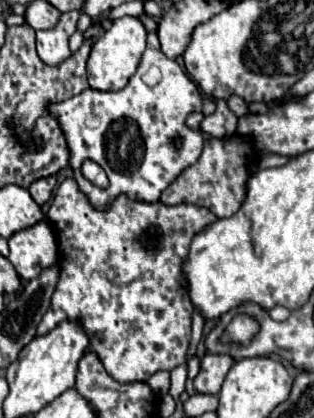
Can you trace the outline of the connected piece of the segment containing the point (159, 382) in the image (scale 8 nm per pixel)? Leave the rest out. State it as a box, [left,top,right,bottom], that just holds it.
[147,370,169,396]

